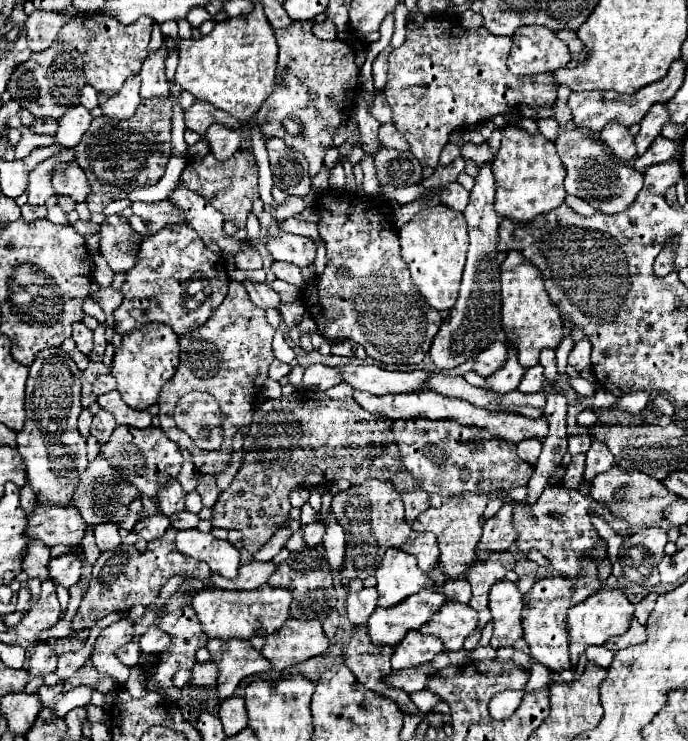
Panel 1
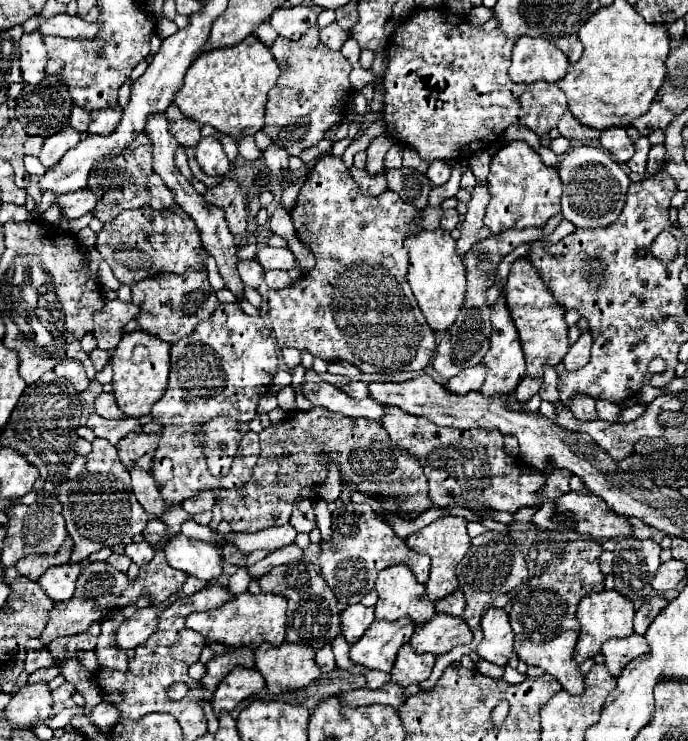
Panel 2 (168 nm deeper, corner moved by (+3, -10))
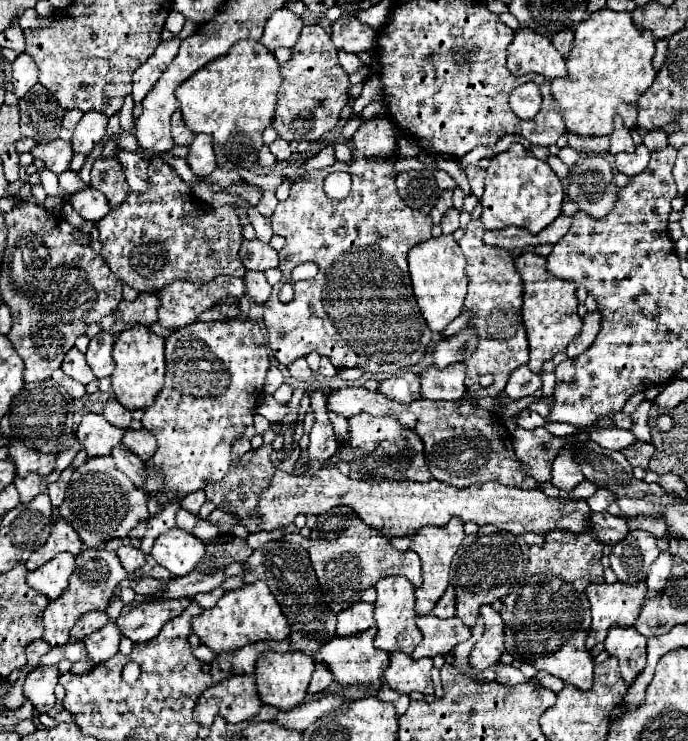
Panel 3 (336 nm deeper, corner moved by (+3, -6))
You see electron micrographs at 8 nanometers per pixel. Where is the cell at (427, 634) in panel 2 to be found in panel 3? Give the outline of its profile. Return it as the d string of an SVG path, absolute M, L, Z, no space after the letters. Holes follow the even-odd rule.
M435 615L417 617L417 627L423 633L423 641L411 653L413 659L449 655L461 641L471 637L471 629L457 617L439 619Z

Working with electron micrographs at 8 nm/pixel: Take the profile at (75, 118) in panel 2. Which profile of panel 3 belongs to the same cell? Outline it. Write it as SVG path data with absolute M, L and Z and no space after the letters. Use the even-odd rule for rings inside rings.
M79 109L65 111L65 115L63 115L63 127L69 129L69 131L75 131L75 127L77 127L81 117L83 117L83 111L79 111Z

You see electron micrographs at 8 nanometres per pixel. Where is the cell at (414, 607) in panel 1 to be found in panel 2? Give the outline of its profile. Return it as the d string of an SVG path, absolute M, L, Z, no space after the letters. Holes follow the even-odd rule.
M375 619L375 623L371 623L365 635L355 645L351 645L349 657L353 663L363 665L365 669L389 673L395 663L399 647L403 643L409 643L411 635L413 635L411 619L399 621Z

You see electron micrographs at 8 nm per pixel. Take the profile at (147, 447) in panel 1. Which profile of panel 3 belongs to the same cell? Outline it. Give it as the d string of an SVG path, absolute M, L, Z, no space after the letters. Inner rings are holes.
M127 429L123 435L123 445L143 461L147 461L157 447L155 437L147 429Z

